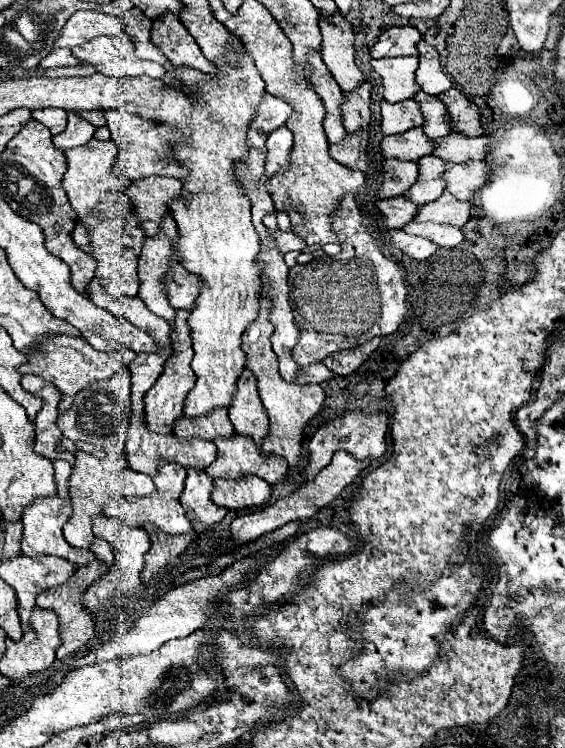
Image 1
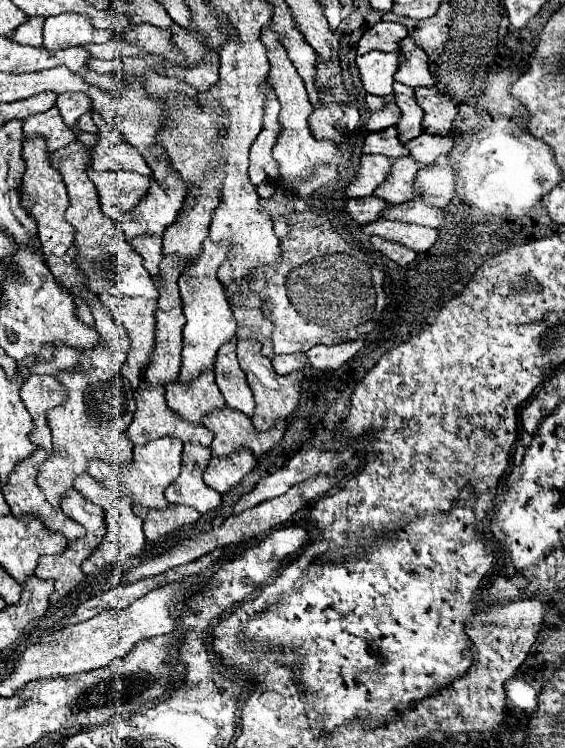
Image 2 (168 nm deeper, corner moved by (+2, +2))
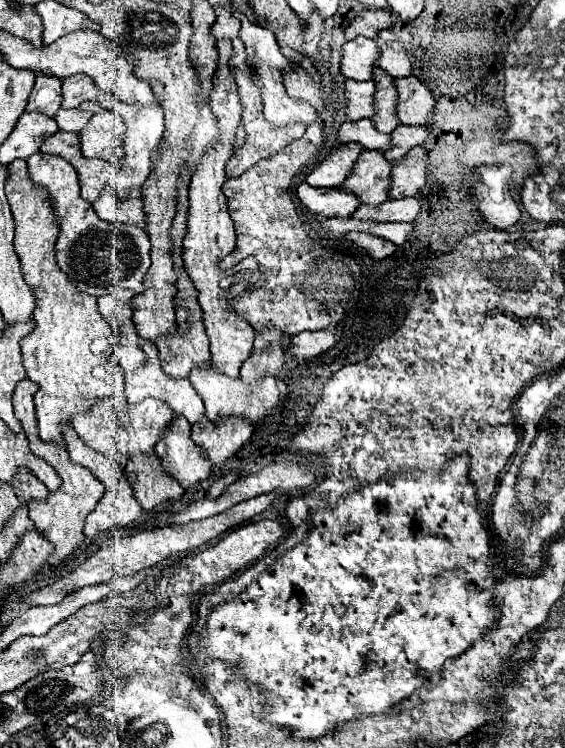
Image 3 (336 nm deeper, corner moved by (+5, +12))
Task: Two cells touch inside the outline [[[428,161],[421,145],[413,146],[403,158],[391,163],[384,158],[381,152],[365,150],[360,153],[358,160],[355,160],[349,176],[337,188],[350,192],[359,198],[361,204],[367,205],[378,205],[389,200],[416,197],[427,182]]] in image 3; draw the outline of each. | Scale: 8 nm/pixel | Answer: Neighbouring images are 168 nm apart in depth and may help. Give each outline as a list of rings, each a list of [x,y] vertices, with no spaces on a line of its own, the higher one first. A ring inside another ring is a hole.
[[[421,145],[413,146],[407,154],[391,162],[387,201],[416,197],[427,182],[428,158]]]
[[[365,150],[355,160],[346,180],[337,188],[359,198],[361,204],[378,205],[387,201],[391,163],[379,151]]]

